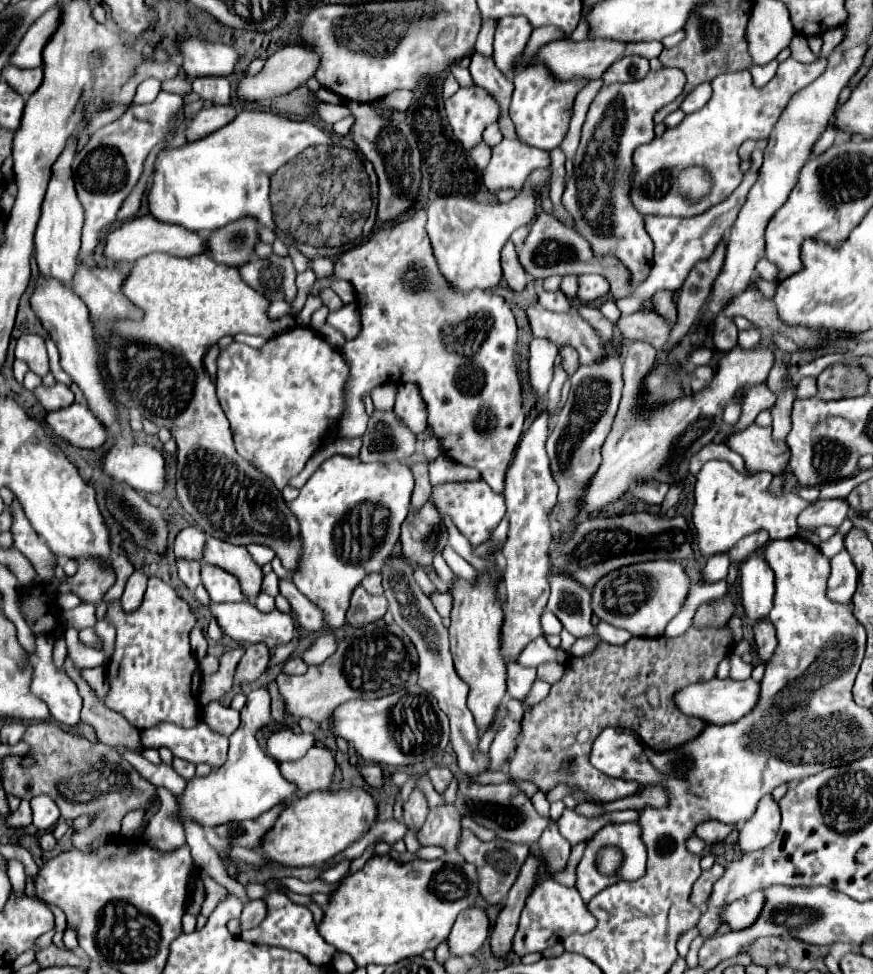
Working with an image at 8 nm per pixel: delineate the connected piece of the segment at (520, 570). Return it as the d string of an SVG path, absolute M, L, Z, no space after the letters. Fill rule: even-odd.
M542 411L530 429L522 435L514 459L508 467L506 475L506 515L510 519L508 539L502 547L502 555L506 561L504 569L504 587L506 587L506 621L504 621L504 659L516 659L520 651L538 635L542 635L540 617L544 613L550 587L550 511L556 505L556 483L550 475L550 461L544 449L548 439L548 421L546 411Z

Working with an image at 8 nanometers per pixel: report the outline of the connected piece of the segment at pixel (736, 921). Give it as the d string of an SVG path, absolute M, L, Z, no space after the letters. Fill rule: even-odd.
M754 891L744 899L732 901L724 909L720 919L722 923L728 923L730 929L744 929L756 921L756 915L760 913L762 905L764 905L764 895L760 895L760 891Z

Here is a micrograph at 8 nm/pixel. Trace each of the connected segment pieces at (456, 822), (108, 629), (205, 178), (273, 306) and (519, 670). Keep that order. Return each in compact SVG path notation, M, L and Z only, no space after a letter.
M438 805L428 809L426 823L418 831L418 841L422 845L438 845L452 849L460 837L460 813L454 805Z
M100 619L96 623L96 633L100 635L100 639L104 641L104 649L110 649L114 647L114 637L116 637L116 627L112 623L108 623L106 619Z
M240 111L234 121L230 121L224 129L210 133L204 139L186 143L182 147L174 147L168 151L160 151L154 163L154 179L148 191L148 209L150 215L160 219L162 223L182 225L194 233L210 233L224 223L230 223L238 217L254 217L262 226L275 229L270 202L271 177L290 159L294 159L304 147L317 145L332 145L341 143L341 146L352 145L350 137L336 137L328 131L316 127L310 121L290 121L280 115L264 113L264 111Z
M274 301L274 303L270 303L270 307L268 307L268 317L270 319L280 319L280 317L286 317L286 315L290 315L292 313L292 307L290 307L290 303L286 303L286 301Z
M508 661L508 663L506 663L506 669L508 669L506 693L508 693L510 697L518 697L518 699L524 701L524 697L526 697L528 691L530 691L532 681L536 679L536 671L534 671L534 669L520 667L516 661Z

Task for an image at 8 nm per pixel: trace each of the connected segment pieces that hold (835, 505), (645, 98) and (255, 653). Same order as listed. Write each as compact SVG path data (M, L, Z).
M818 499L798 515L798 525L800 527L816 527L816 525L840 527L846 515L848 515L846 499Z
M664 67L660 71L650 71L644 79L632 81L632 83L614 83L612 87L602 87L596 99L592 101L586 121L582 125L582 139L580 147L574 159L574 173L566 183L566 191L562 195L564 207L570 211L574 219L574 227L600 251L600 255L616 255L618 259L624 259L624 265L628 271L632 271L632 279L636 285L648 277L650 265L652 265L652 239L644 229L644 217L632 207L628 195L630 195L630 175L632 175L632 153L636 147L650 143L654 139L654 113L674 101L686 83L686 75L680 69Z
M262 643L248 645L242 661L236 667L234 685L236 687L244 687L244 685L254 683L264 673L264 669L268 667L268 659L270 659L268 647L264 647Z

